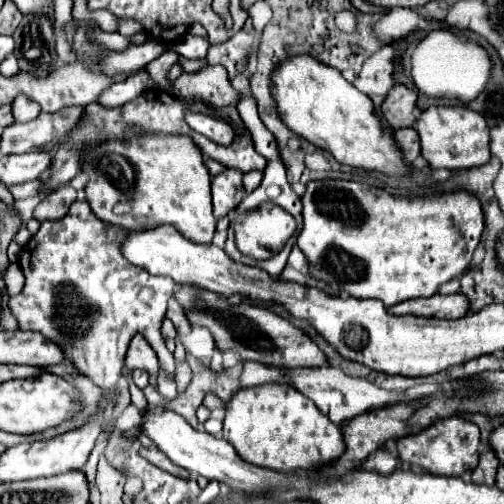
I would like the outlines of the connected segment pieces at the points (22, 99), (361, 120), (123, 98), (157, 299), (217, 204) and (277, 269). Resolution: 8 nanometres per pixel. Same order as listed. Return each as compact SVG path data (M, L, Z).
M25 94L17 96L15 104L13 104L13 116L17 122L29 122L33 118L37 118L41 112L41 106L37 102L31 102Z
M297 54L285 58L283 64L275 68L271 84L277 114L297 136L331 152L341 164L377 170L389 176L407 174L409 168L399 156L399 148L395 148L393 132L387 126L381 126L383 122L375 114L371 98L347 82L339 70L321 64L309 54Z
M143 72L143 76L135 74L125 82L117 82L105 88L105 92L97 98L97 102L101 106L123 106L127 100L137 98L139 92L145 92L151 88L157 88L157 84L147 76L147 72Z
M75 200L65 218L55 222L43 222L39 232L25 244L19 254L19 264L25 274L25 288L21 294L9 298L9 310L17 318L19 330L43 332L47 338L55 340L69 356L69 360L87 374L95 384L111 392L117 388L121 378L121 366L125 360L127 344L133 334L141 332L153 342L153 350L159 356L159 362L165 372L175 372L173 354L167 350L161 336L161 320L167 312L167 302L173 294L175 282L163 276L151 276L147 270L133 266L121 254L121 244L127 240L127 230L115 224L99 220L87 200Z
M225 170L223 174L213 178L213 216L223 218L229 212L237 208L237 204L243 200L243 182L239 172Z
M295 236L285 244L285 248L283 248L279 254L275 254L275 258L265 260L265 262L259 262L257 266L259 266L259 268L263 268L263 270L267 270L271 276L279 276L279 274L283 272L283 268L285 268L287 256L289 256L289 252L291 252L291 248L293 248L293 246L295 246Z

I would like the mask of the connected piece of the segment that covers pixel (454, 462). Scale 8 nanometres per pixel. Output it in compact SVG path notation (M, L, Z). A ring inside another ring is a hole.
M461 416L441 418L419 434L397 438L397 452L401 462L421 466L435 476L461 476L479 462L479 428Z

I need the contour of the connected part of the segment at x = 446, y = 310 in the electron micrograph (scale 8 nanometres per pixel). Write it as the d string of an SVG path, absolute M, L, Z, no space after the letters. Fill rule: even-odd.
M435 294L431 298L413 298L389 308L395 316L425 316L425 318L463 318L469 312L469 300L463 294Z

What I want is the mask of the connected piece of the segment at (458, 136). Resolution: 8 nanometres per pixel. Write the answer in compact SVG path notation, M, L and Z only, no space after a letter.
M431 106L415 120L413 128L421 138L421 156L431 168L469 170L487 164L489 154L489 126L479 112L465 106Z

